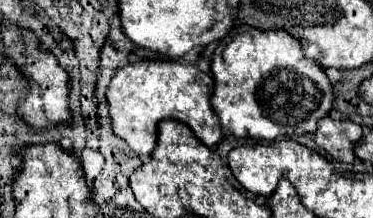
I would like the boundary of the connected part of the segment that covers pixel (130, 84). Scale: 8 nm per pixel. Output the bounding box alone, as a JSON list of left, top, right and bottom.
[107,61,223,159]

